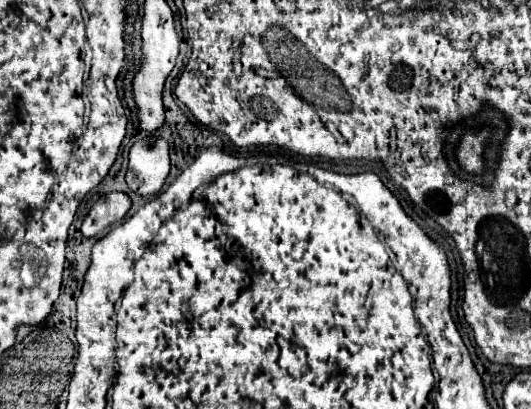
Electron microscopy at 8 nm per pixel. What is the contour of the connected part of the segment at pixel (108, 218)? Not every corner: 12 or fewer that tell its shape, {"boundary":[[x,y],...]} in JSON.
{"boundary":[[126,193],[100,197],[80,231],[94,237],[132,207]]}

